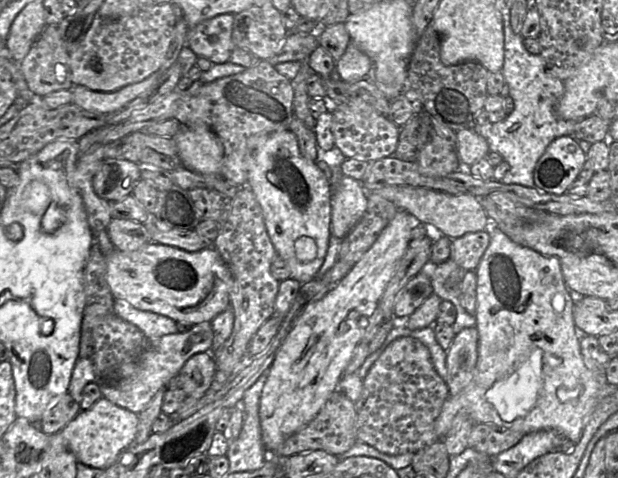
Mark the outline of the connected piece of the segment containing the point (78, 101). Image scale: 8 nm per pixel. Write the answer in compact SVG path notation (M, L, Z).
M160 68L144 80L126 85L112 92L94 91L83 85L73 85L71 89L73 94L72 103L87 111L103 114L115 113L155 86L166 71Z

